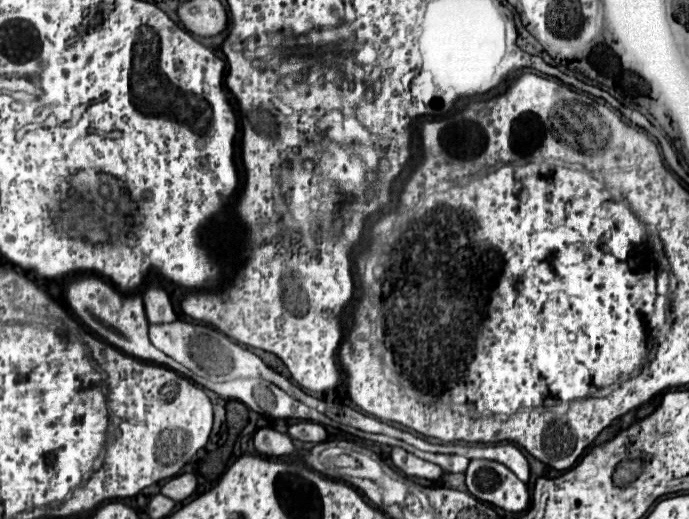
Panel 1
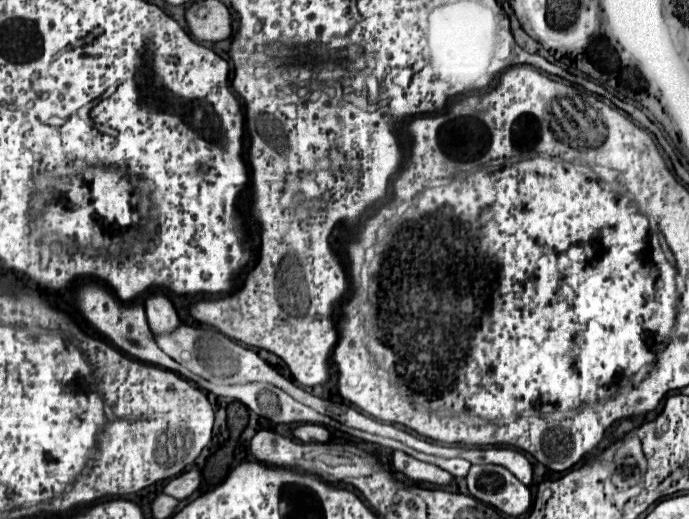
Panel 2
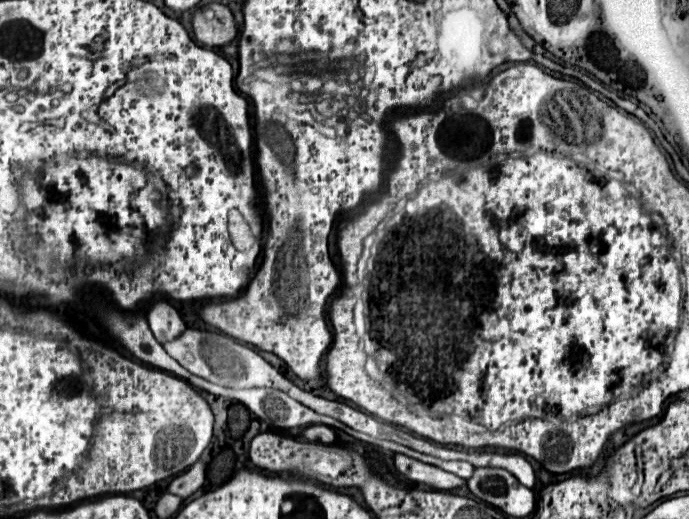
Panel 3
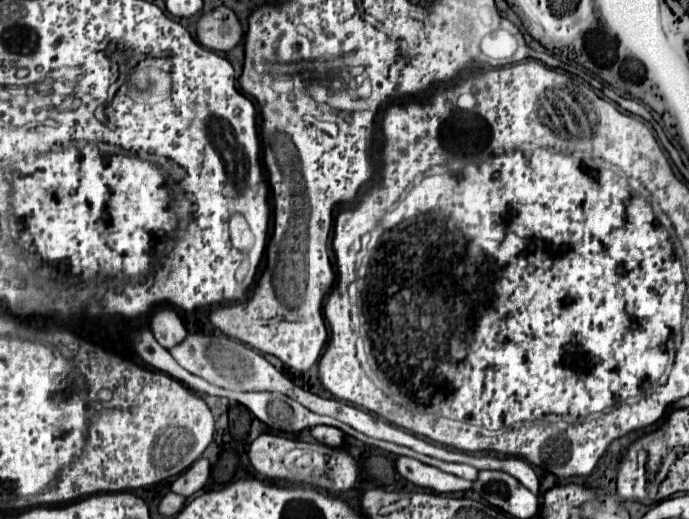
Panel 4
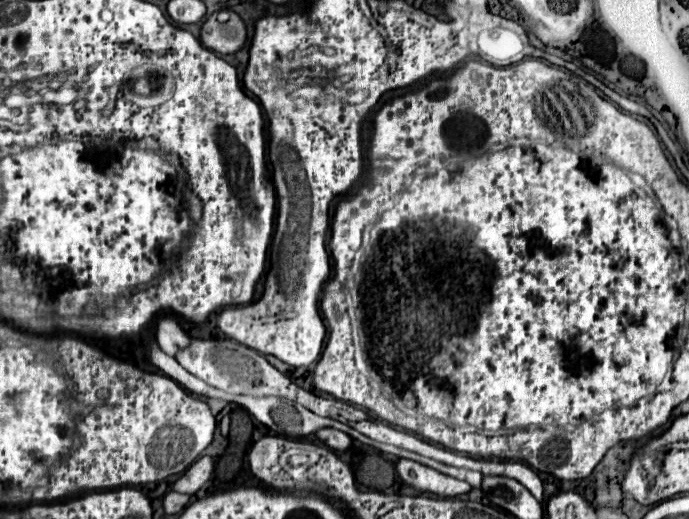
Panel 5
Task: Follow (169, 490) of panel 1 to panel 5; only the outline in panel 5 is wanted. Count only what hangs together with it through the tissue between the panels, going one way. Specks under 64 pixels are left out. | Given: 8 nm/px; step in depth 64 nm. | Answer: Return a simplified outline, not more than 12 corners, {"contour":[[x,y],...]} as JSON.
{"contour":[[210,456],[196,460],[172,486],[174,492],[194,494],[212,476]]}

